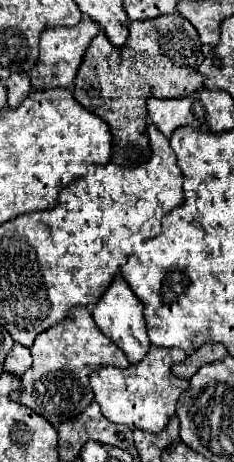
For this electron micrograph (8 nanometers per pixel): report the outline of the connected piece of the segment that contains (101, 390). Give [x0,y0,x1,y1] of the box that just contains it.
[90,347,188,433]

